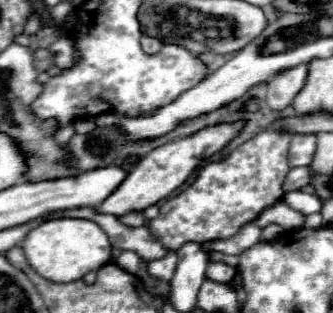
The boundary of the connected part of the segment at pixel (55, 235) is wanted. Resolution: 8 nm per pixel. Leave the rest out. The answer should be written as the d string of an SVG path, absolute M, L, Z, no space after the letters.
M61 217L61 219L43 221L39 227L35 227L27 235L21 247L23 245L25 245L27 261L31 263L31 267L41 277L55 281L55 283L69 283L69 281L83 279L89 271L103 267L113 257L113 247L105 231L97 223L87 221L87 219Z

